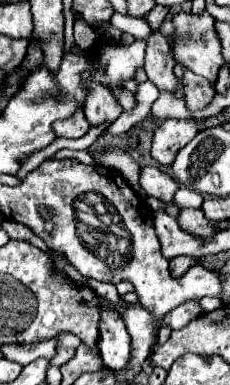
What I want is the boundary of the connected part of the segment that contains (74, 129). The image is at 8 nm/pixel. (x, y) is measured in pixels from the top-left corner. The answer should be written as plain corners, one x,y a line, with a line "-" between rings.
77,109
73,117
65,119
65,121
57,121
57,125
53,127
57,137
67,137
67,139
79,139
89,131
87,119
83,117
83,111

